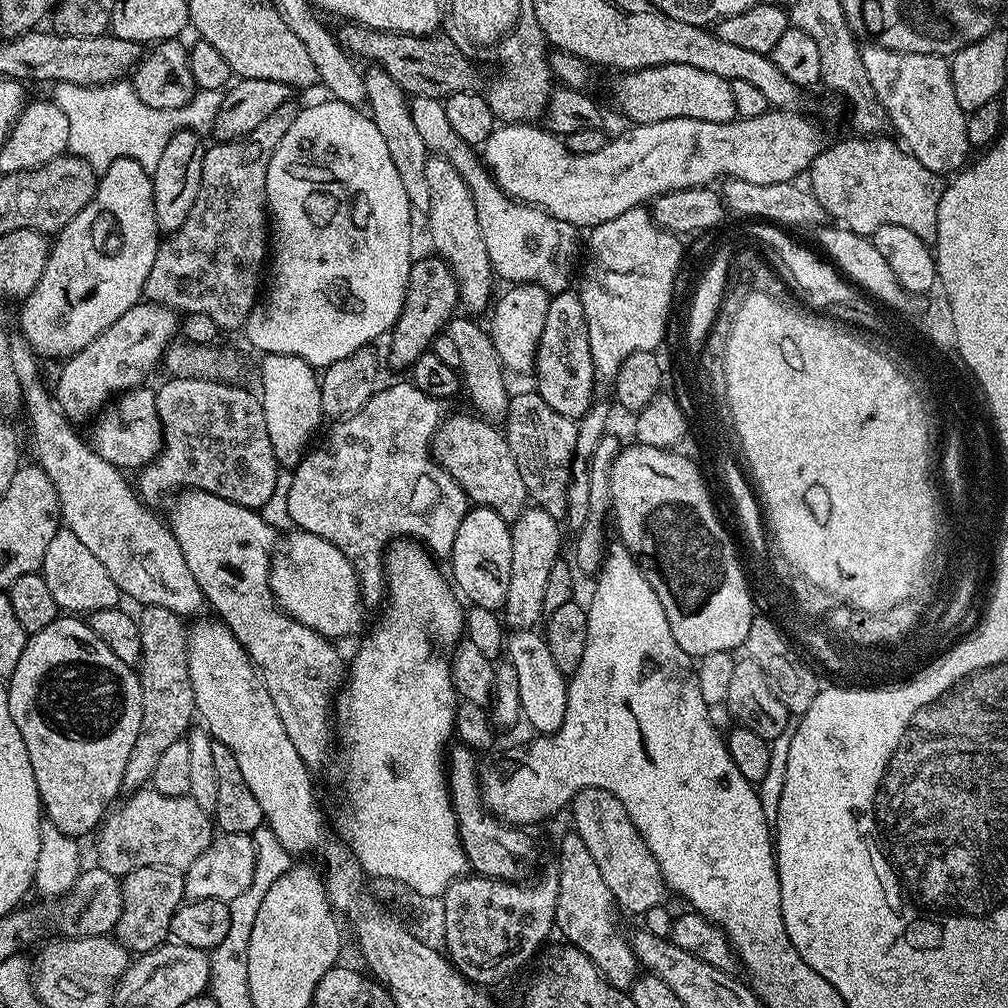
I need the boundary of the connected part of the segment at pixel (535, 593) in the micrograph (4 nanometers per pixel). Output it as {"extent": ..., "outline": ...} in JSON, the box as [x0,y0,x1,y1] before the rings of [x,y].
{"extent":[502,506,562,629],"outline":[[[535,506],[525,507],[523,514],[511,521],[510,590],[506,590],[502,609],[502,619],[509,629],[535,629],[545,615],[546,582],[550,580],[550,570],[556,560],[562,556],[560,528],[556,524],[559,524],[557,517]]]}

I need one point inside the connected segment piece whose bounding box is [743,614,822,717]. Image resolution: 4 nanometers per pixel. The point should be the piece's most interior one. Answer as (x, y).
(793, 679)

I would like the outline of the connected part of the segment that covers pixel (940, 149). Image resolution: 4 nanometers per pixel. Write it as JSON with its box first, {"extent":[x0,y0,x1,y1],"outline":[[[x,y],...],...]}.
{"extent":[860,46,970,174],"outline":[[[879,46],[861,47],[860,57],[862,66],[866,66],[870,86],[874,86],[874,94],[882,102],[888,115],[888,123],[894,132],[896,128],[895,135],[902,141],[903,147],[911,152],[914,158],[918,158],[918,162],[922,162],[926,170],[941,174],[955,174],[961,171],[969,163],[970,149],[966,138],[968,118],[962,106],[958,106],[958,98],[954,95],[951,63],[942,56],[899,52]]]}

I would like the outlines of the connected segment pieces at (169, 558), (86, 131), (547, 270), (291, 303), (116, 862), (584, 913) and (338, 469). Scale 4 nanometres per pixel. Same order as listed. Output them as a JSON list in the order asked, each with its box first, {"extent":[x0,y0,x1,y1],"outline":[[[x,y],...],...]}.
[{"extent":[9,334,206,618],"outline":[[[19,334],[9,335],[10,359],[14,361],[14,370],[18,374],[20,388],[24,392],[22,401],[23,407],[27,408],[32,418],[28,424],[32,427],[32,448],[36,451],[35,463],[54,482],[54,490],[58,494],[60,503],[60,519],[63,527],[78,537],[78,542],[83,542],[106,566],[110,578],[120,588],[125,597],[137,600],[140,606],[162,606],[182,618],[195,617],[201,607],[205,607],[206,601],[198,582],[194,582],[194,574],[190,574],[190,566],[186,566],[186,558],[182,558],[182,550],[174,538],[171,527],[163,519],[160,520],[139,500],[137,489],[132,488],[124,481],[125,473],[116,468],[106,458],[102,458],[92,447],[87,439],[84,440],[75,432],[73,421],[69,420],[60,411],[53,393],[44,389],[44,384],[40,381],[40,364],[32,347],[24,341],[24,337]]]},{"extent":[54,79,221,174],"outline":[[[127,79],[98,86],[56,84],[54,90],[54,99],[62,114],[66,114],[66,122],[70,122],[68,152],[83,156],[97,174],[104,172],[118,158],[130,158],[152,170],[176,132],[211,133],[214,118],[218,118],[221,98],[220,92],[198,90],[186,106],[174,110],[154,110],[154,106],[146,106],[146,102],[138,98]]]},{"extent":[408,96,577,294],"outline":[[[412,96],[408,105],[410,118],[414,118],[414,126],[422,142],[426,142],[429,153],[446,158],[446,162],[462,174],[462,182],[466,182],[474,198],[478,226],[482,226],[482,239],[486,241],[486,254],[490,255],[493,273],[510,284],[538,284],[550,294],[567,291],[576,260],[577,228],[533,204],[522,204],[506,195],[485,168],[477,149],[454,134],[446,119],[443,100]]]},{"extent":[242,106,414,370],"outline":[[[304,106],[297,111],[294,122],[290,125],[290,130],[286,130],[286,134],[282,134],[282,142],[278,142],[278,146],[270,158],[270,166],[266,170],[266,198],[268,199],[268,215],[270,217],[270,267],[266,272],[266,287],[263,289],[262,295],[257,299],[256,305],[250,310],[250,314],[246,318],[242,329],[242,335],[257,348],[258,353],[293,355],[294,358],[300,358],[302,361],[308,363],[312,369],[323,370],[330,367],[332,363],[339,362],[342,358],[346,358],[347,355],[354,354],[359,348],[365,348],[371,345],[373,343],[371,340],[378,339],[383,332],[384,335],[391,333],[396,324],[396,319],[399,318],[400,311],[403,308],[403,300],[406,298],[407,292],[407,278],[411,272],[411,266],[414,261],[414,254],[412,254],[412,216],[414,217],[414,209],[410,198],[406,198],[406,189],[403,188],[402,182],[398,179],[398,169],[394,167],[392,159],[368,160],[368,144],[348,144],[348,132],[308,132],[308,107]]]},{"extent":[94,786,214,878],"outline":[[[145,786],[127,799],[121,808],[113,807],[105,815],[94,836],[95,863],[117,878],[123,878],[130,874],[130,870],[142,866],[183,870],[202,854],[202,850],[206,850],[206,846],[210,846],[214,835],[213,817],[204,812],[191,796],[163,796],[151,786]]]},{"extent":[554,830,638,989],"outline":[[[574,830],[560,840],[560,857],[554,861],[558,872],[558,906],[556,907],[556,922],[554,925],[557,933],[565,936],[567,943],[573,948],[582,950],[590,962],[615,988],[631,989],[638,975],[636,956],[632,952],[629,937],[620,933],[616,925],[616,916],[612,913],[614,901],[610,894],[610,886],[602,878],[602,865],[594,862],[586,842],[578,838]]]},{"extent":[289,382,468,601],"outline":[[[411,382],[381,387],[362,406],[360,412],[341,419],[328,436],[328,444],[313,447],[303,460],[291,469],[293,481],[289,494],[289,514],[301,532],[326,538],[354,566],[360,577],[363,595],[369,601],[381,599],[386,588],[384,557],[386,549],[401,538],[411,538],[424,545],[433,557],[451,557],[458,526],[466,518],[468,495],[450,478],[450,474],[432,456],[432,439],[446,415],[445,401],[422,394]]]}]

